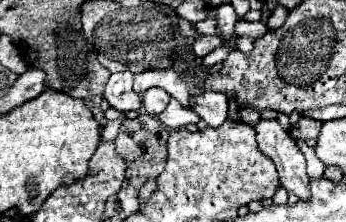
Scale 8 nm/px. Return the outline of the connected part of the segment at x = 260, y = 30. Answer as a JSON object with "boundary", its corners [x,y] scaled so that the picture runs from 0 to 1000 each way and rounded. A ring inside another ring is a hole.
{"boundary":[[[691,90],[679,117],[679,149],[685,162],[717,158],[728,171],[757,167],[775,140],[772,113],[760,95],[711,99]]]}

